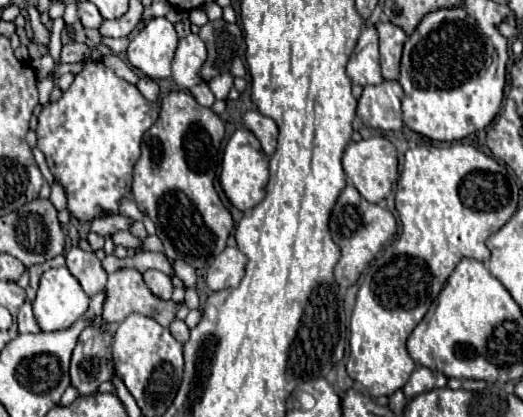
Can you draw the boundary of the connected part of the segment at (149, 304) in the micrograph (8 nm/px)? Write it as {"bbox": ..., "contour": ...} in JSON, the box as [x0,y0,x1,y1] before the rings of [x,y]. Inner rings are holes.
{"bbox":[104,269,180,328],"contour":[[[122,269],[122,271],[114,271],[114,273],[110,273],[104,291],[106,291],[104,321],[112,323],[112,325],[124,321],[130,313],[138,313],[138,315],[152,317],[154,321],[158,321],[160,325],[168,328],[168,325],[170,325],[172,319],[174,319],[174,315],[176,315],[176,311],[178,311],[178,307],[180,307],[180,303],[172,301],[172,299],[164,301],[164,299],[156,297],[156,295],[146,287],[146,283],[144,283],[140,271],[136,271],[136,269]]]}

